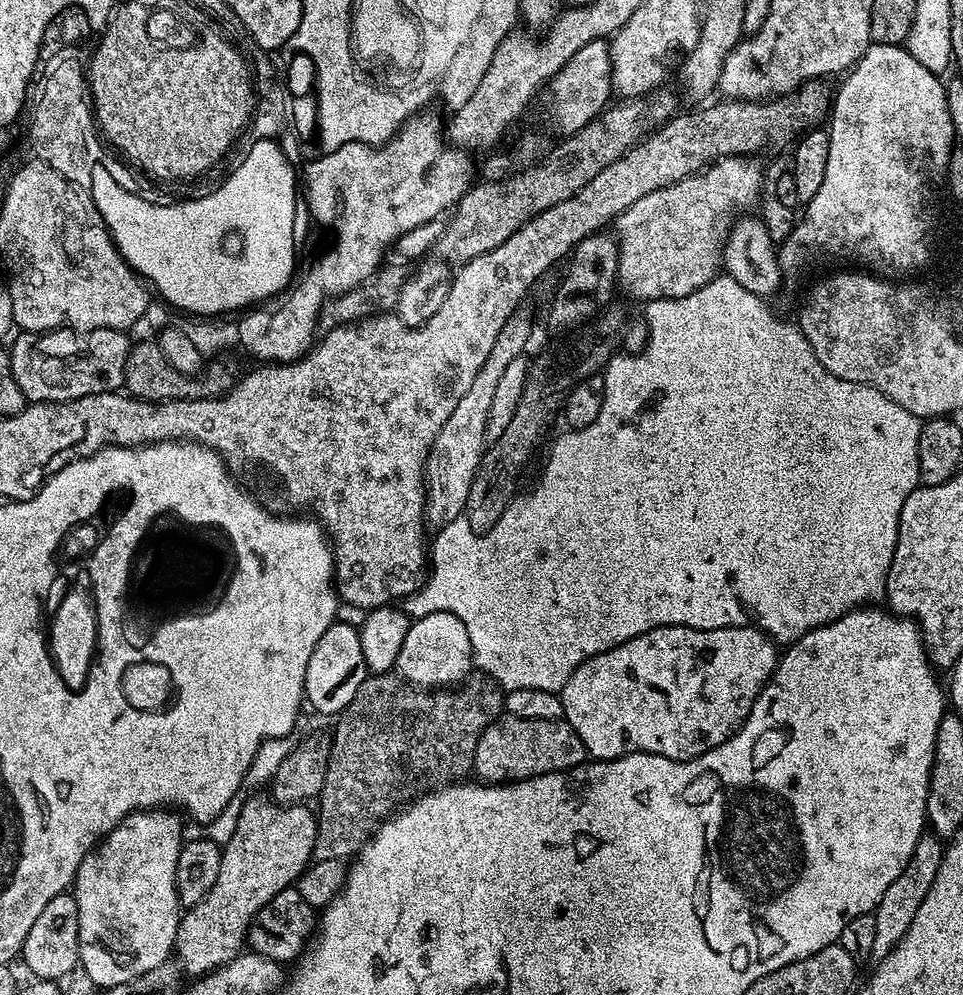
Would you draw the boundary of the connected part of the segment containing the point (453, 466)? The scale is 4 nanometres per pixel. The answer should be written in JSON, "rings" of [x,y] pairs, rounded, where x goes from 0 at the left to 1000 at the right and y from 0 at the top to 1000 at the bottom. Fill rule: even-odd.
{"rings":[[[533,316],[525,328],[517,335],[513,349],[509,351],[509,360],[501,364],[501,372],[492,379],[488,392],[480,396],[476,408],[463,420],[459,432],[455,432],[455,440],[451,440],[449,450],[444,453],[444,462],[440,466],[440,522],[449,533],[462,531],[471,521],[482,518],[484,501],[488,501],[488,484],[492,484],[492,476],[505,453],[505,430],[509,420],[509,407],[516,392],[517,384],[525,368],[534,364],[534,360],[545,357],[549,352],[548,341],[552,338],[552,326],[541,316]]]}

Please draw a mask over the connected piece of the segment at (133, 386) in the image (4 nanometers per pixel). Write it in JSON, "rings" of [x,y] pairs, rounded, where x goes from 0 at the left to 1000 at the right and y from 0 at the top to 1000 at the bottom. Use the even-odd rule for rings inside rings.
{"rings":[[[150,342],[146,346],[138,345],[133,352],[131,376],[129,377],[129,390],[132,397],[140,398],[142,402],[206,402],[214,398],[232,398],[243,385],[241,370],[233,360],[221,361],[211,371],[210,377],[195,377],[187,375],[172,362],[162,344]]]}

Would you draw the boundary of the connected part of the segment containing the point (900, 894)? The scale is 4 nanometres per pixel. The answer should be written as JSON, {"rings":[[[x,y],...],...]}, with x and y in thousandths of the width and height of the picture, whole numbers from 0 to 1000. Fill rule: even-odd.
{"rings":[[[971,838],[955,840],[949,850],[949,858],[945,858],[945,866],[941,866],[937,878],[933,878],[933,882],[928,882],[924,890],[920,890],[920,898],[916,898],[916,907],[912,907],[908,918],[910,930],[908,955],[904,960],[907,966],[917,965],[920,959],[924,959],[924,955],[928,955],[928,951],[933,951],[937,939],[945,935],[945,927],[949,927],[953,911],[957,911],[962,898],[966,898],[966,890],[970,890],[970,882],[974,882],[974,870],[978,870],[981,851],[981,845]]]}

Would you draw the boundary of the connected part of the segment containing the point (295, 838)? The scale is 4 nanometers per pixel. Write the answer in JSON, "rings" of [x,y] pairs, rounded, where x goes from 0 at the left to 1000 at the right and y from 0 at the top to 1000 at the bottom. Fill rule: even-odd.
{"rings":[[[277,799],[274,800],[262,800],[253,804],[243,840],[237,848],[232,849],[231,870],[226,870],[226,882],[222,882],[218,898],[214,898],[210,907],[188,920],[181,961],[186,972],[196,977],[196,982],[212,981],[250,960],[254,956],[258,936],[268,915],[272,915],[272,911],[276,911],[285,898],[304,891],[326,864],[324,855],[328,841],[328,816],[316,808],[289,808]]]}

